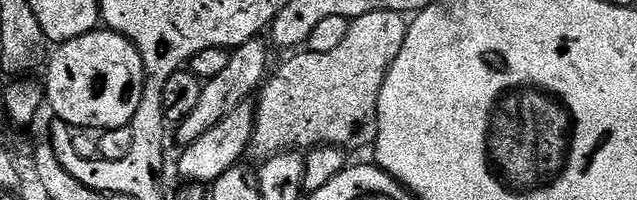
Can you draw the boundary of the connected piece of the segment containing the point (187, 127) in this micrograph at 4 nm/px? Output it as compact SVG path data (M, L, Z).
M251 38L246 44L232 50L230 65L218 76L204 82L202 97L198 99L198 108L194 108L194 112L190 112L190 116L186 116L186 120L175 127L176 138L180 141L181 147L189 146L191 142L198 140L198 136L206 136L206 132L210 132L214 124L218 124L225 116L230 116L234 108L249 101L263 87L270 74L268 50L270 51L269 43L260 38Z

